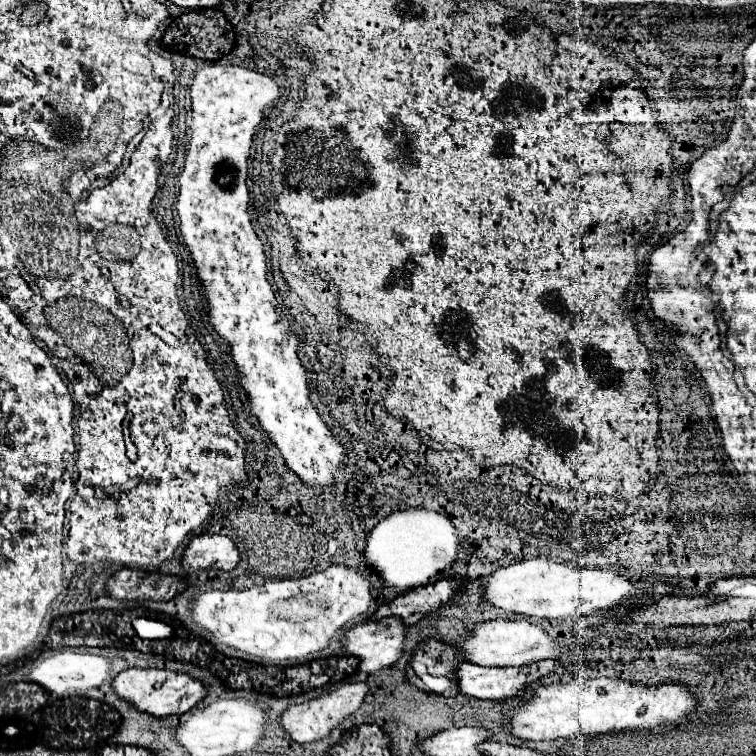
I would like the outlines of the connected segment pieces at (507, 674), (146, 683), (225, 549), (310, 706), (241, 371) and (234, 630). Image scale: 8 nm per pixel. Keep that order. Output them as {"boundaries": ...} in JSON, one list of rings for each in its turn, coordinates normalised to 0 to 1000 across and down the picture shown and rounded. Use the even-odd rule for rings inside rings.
{"boundaries":[[[[733,872],[706,874],[690,882],[635,882],[635,880],[622,880],[622,877],[606,877],[601,890],[603,890],[603,906],[606,906],[608,919],[619,919],[630,925],[669,925],[698,911],[698,906],[712,901],[714,896],[728,893],[735,880],[738,874]]],[[[167,885],[167,888],[159,888],[148,901],[148,911],[172,935],[183,938],[185,943],[204,946],[204,948],[241,946],[241,943],[251,940],[272,919],[272,911],[262,898],[241,893],[241,890],[230,890],[230,888],[217,888],[217,885]]],[[[259,708],[238,745],[243,750],[243,761],[249,761],[251,755],[262,755],[262,753],[294,753],[294,755],[304,755],[312,750],[312,745],[317,742],[315,734],[315,724],[310,721],[310,716],[304,710],[296,708]]],[[[455,903],[447,911],[434,914],[434,917],[423,919],[423,922],[418,922],[418,925],[410,925],[410,927],[397,930],[397,933],[384,933],[370,946],[370,959],[376,962],[378,975],[384,980],[392,980],[392,983],[421,980],[421,978],[431,975],[439,967],[439,962],[444,962],[458,948],[463,948],[481,930],[484,917],[487,917],[487,906],[484,903]]],[[[283,83],[267,89],[257,110],[251,115],[254,126],[254,163],[251,163],[251,192],[249,202],[241,208],[243,221],[235,234],[235,298],[243,324],[249,327],[257,348],[235,348],[235,374],[233,382],[243,377],[249,369],[262,369],[262,380],[267,382],[267,396],[272,401],[275,427],[280,435],[302,454],[302,470],[315,491],[315,509],[325,520],[325,536],[331,536],[331,546],[341,554],[341,565],[352,573],[352,583],[365,589],[378,615],[389,620],[399,636],[410,644],[437,642],[444,620],[455,607],[455,589],[450,589],[437,573],[434,562],[426,557],[421,544],[410,533],[410,517],[405,507],[405,488],[397,483],[394,459],[397,446],[386,435],[381,419],[373,414],[368,396],[354,374],[352,361],[352,337],[349,324],[341,316],[333,290],[325,279],[328,274],[328,208],[336,187],[336,173],[347,157],[347,147],[368,131],[368,112],[360,102],[331,94],[315,86]]],[[[437,747],[431,758],[413,758],[397,766],[365,766],[352,769],[347,774],[336,774],[328,779],[278,779],[265,784],[251,795],[254,821],[283,840],[291,851],[304,858],[315,858],[328,866],[339,866],[347,872],[389,872],[389,877],[402,877],[421,869],[439,869],[450,856],[437,853],[444,848],[444,840],[455,837],[471,824],[479,824],[487,813],[489,800],[489,761],[479,761],[471,753]]]]}

